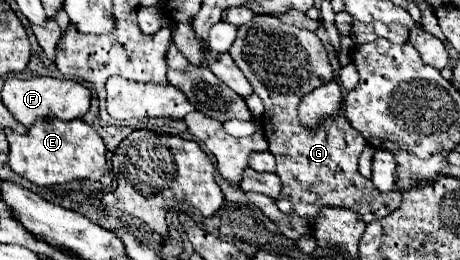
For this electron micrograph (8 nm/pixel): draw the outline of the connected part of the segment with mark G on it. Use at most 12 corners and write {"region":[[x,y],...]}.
{"region":[[276,16],[238,28],[230,54],[264,102],[282,212],[402,204],[360,176],[367,142],[345,117],[300,124],[334,78],[314,32]]}

